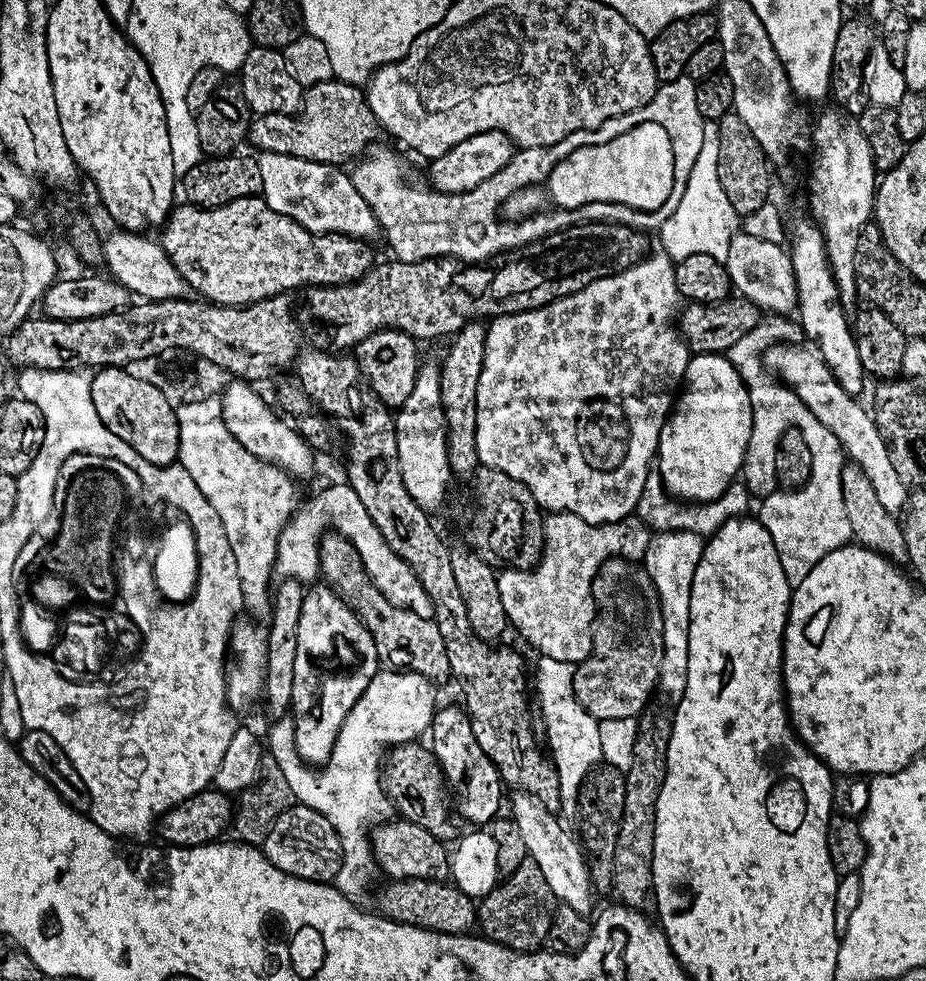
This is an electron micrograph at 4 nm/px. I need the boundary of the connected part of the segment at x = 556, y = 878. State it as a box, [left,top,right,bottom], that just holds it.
[510,791,594,917]

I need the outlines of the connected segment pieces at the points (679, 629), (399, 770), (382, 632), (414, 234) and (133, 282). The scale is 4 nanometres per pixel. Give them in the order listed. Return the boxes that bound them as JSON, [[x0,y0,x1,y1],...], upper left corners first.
[[642,532,705,696],[386,742,457,842],[320,534,452,682],[350,146,572,262],[102,230,190,300]]

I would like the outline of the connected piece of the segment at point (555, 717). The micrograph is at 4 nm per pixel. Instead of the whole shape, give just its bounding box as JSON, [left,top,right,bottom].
[534,656,604,813]

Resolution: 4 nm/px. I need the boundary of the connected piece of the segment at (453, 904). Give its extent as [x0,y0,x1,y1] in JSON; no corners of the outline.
[379,880,478,935]

